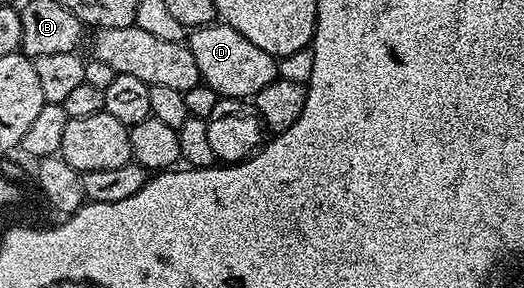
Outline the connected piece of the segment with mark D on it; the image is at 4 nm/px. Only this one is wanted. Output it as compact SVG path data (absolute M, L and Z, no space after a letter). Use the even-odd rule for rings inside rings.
M223 21L212 22L207 27L193 28L188 35L188 46L192 57L196 57L199 80L205 86L211 87L223 100L249 100L258 95L264 85L279 78L279 60L259 46L252 45L247 37L241 36L236 29Z

